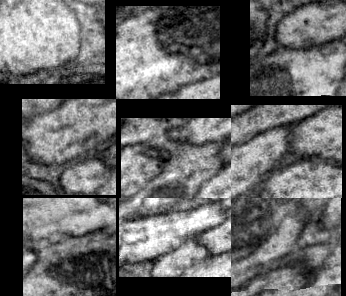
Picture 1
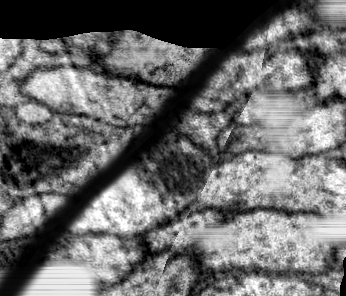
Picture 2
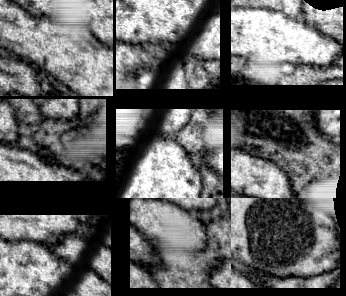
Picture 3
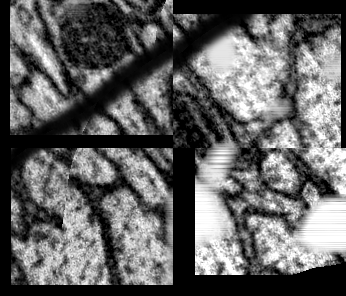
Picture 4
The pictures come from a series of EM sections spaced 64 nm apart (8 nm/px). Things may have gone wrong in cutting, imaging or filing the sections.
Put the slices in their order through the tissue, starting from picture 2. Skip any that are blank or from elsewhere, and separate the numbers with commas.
2, 3, 4, 1

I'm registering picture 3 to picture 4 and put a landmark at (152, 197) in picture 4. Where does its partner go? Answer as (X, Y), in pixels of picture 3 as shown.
(57, 248)

